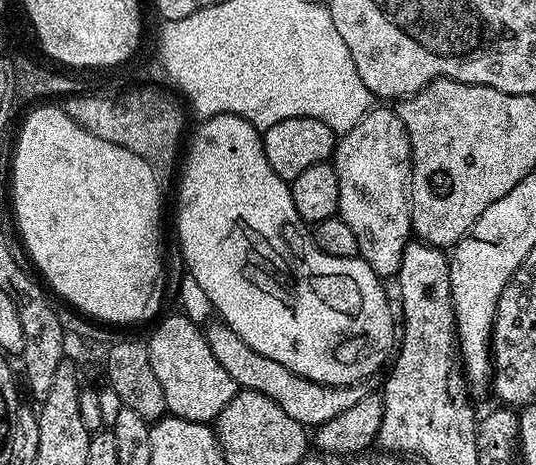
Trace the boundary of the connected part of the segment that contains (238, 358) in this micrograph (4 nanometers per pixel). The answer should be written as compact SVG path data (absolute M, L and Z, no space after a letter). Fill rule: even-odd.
M214 321L209 327L206 326L205 339L208 341L216 361L230 374L238 388L261 392L264 396L270 397L279 405L279 409L287 414L287 417L294 418L304 427L318 427L325 424L332 418L339 416L344 410L351 409L359 401L366 399L379 387L376 376L369 376L345 386L329 386L311 381L309 378L287 369L279 361L263 357L262 354L255 352L234 330L220 321Z

